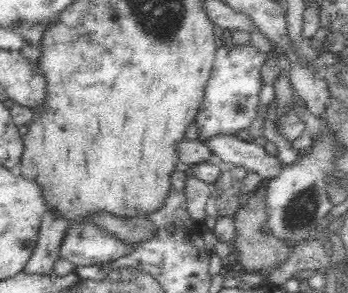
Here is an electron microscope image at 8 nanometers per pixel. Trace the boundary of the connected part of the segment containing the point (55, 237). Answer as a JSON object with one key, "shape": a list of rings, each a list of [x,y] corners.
{"shape":[[[46,211],[40,225],[40,237],[34,253],[23,272],[30,275],[51,275],[56,261],[62,259],[61,251],[66,239],[69,221]]]}

